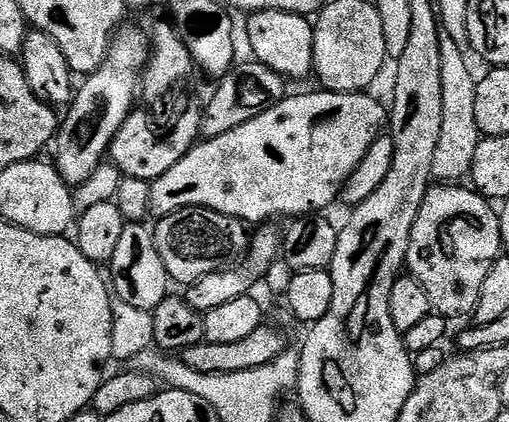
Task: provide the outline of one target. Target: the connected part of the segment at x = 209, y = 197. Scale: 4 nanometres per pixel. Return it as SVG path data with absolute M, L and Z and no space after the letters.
M318 91L319 93L299 93L296 97L287 95L282 101L279 101L269 110L264 111L261 115L257 115L255 119L249 119L247 123L242 123L239 127L234 127L231 131L226 131L223 135L217 135L216 138L200 140L191 150L187 152L177 163L173 163L173 167L169 167L169 171L165 171L165 175L161 175L155 181L151 182L151 213L156 218L167 217L170 213L176 213L182 209L212 209L226 217L236 217L238 221L244 223L271 223L275 217L287 217L286 219L298 219L308 215L319 215L336 200L340 200L343 189L347 182L350 181L352 175L359 170L360 163L365 159L365 155L369 151L371 144L381 136L379 129L388 124L389 113L383 105L375 97L370 97L370 92L361 93L333 93L330 91Z

